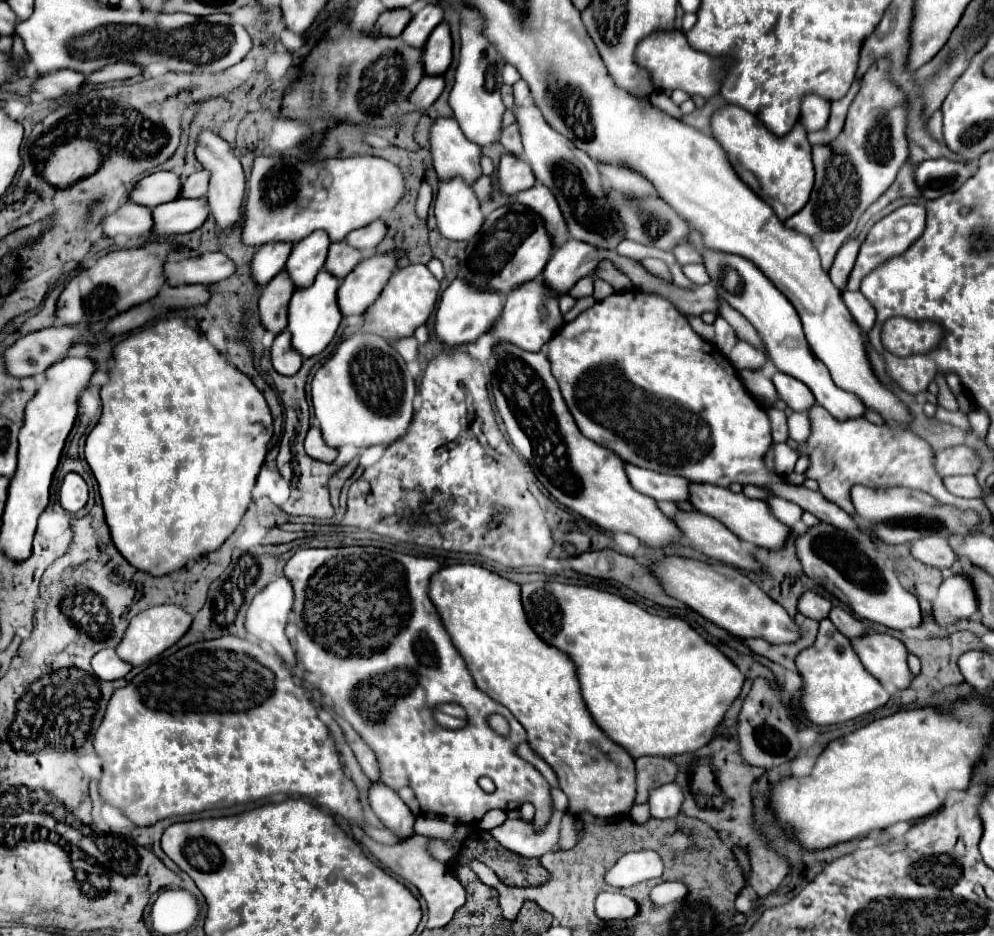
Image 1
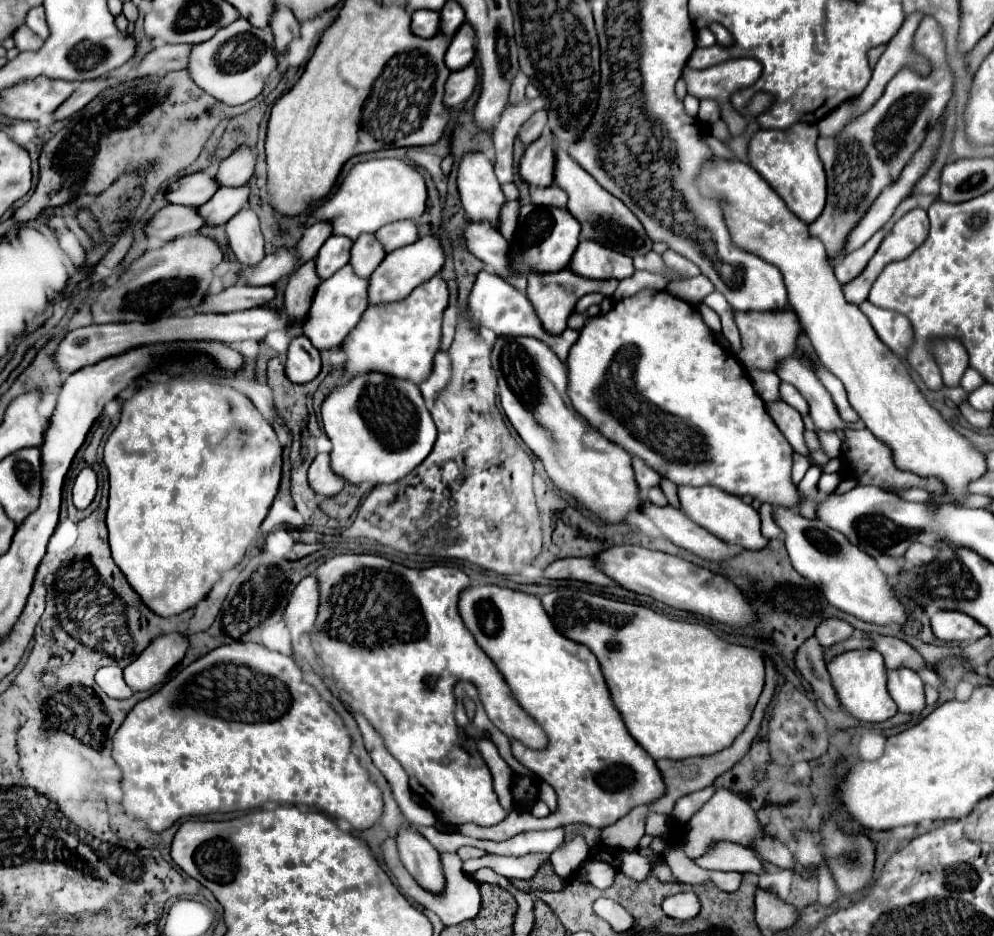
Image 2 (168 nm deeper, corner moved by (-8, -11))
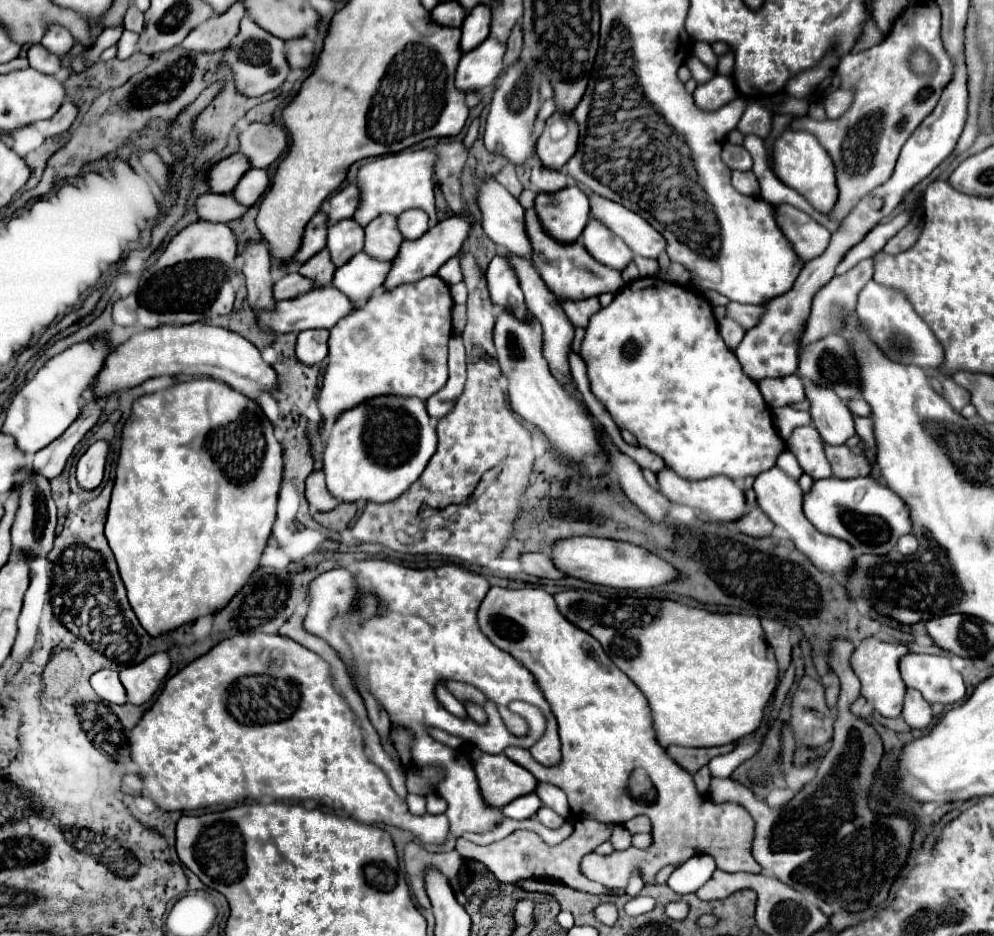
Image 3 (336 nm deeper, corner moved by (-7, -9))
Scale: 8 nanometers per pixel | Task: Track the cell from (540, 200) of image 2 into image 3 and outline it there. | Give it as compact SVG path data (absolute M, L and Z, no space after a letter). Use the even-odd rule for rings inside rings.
M537 163L531 171L531 183L537 193L551 193L551 191L561 191L563 187L567 187L569 179L561 171L551 171Z

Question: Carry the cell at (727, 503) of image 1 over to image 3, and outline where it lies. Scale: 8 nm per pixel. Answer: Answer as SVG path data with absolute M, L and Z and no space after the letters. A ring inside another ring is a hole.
M665 467L659 475L659 489L661 493L679 505L687 505L693 507L695 513L703 519L703 521L715 521L715 523L737 523L743 515L745 515L745 493L729 479L729 477L715 477L715 479L703 479L703 481L687 481L679 475L675 475L675 471L671 471L669 467Z

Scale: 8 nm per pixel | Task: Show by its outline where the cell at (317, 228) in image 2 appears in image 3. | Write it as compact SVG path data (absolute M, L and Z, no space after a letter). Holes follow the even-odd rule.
M349 185L347 189L335 193L329 199L329 207L327 207L327 221L329 225L341 221L341 219L351 219L355 213L355 207L359 203L359 193L355 185Z

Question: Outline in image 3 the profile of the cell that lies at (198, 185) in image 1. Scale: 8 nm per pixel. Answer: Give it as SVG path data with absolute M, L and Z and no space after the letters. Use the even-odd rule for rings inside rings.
M251 123L239 133L239 151L251 159L251 167L269 167L287 147L287 133L283 127Z

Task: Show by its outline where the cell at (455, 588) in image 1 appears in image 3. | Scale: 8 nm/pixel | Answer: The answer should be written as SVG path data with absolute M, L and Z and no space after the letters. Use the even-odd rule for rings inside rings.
M491 587L479 605L477 611L479 627L487 639L499 649L513 655L539 685L545 701L549 703L561 735L561 761L557 765L545 767L532 757L523 747L509 747L505 755L517 765L531 771L539 781L557 785L567 793L571 815L575 819L595 819L601 823L625 823L635 815L647 815L653 823L653 841L647 849L634 847L624 851L614 851L611 855L598 855L595 852L583 857L580 868L587 879L603 883L609 889L627 887L631 871L637 867L643 871L645 883L651 883L655 873L669 863L685 863L697 853L707 853L717 861L717 867L729 873L747 871L759 873L759 863L751 857L751 839L753 839L753 819L751 815L735 803L715 805L709 799L703 799L693 783L693 777L679 769L675 761L665 755L665 749L655 741L651 727L649 707L643 693L615 667L607 657L603 647L585 631L571 625L559 611L549 595L543 589L503 589Z

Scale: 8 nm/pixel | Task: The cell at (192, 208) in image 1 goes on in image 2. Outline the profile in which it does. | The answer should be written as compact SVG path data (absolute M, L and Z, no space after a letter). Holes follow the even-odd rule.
M220 187L220 193L208 201L208 205L202 205L204 213L208 213L208 221L212 225L222 225L228 219L232 219L240 209L248 207L248 197L250 197L250 187Z

